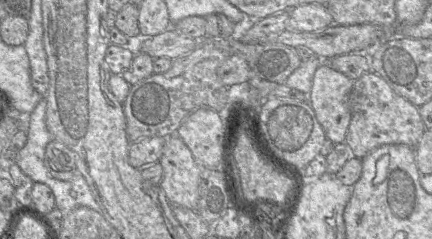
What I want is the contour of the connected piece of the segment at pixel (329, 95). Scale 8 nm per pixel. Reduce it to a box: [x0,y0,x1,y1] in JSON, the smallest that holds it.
[308,61,353,144]

